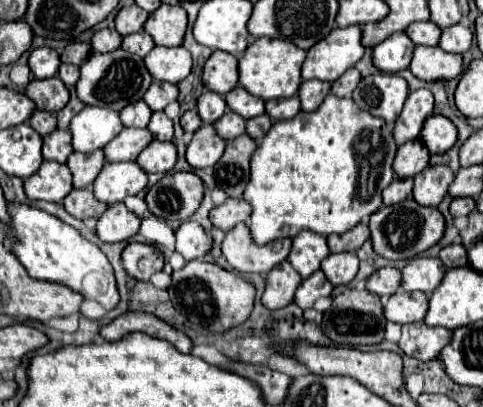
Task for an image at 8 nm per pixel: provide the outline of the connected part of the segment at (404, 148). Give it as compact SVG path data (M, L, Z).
M410 140L406 144L402 144L396 152L396 160L394 160L394 174L398 178L408 178L408 176L416 176L418 172L422 172L428 166L428 158L430 152L424 146L424 142L420 140Z

